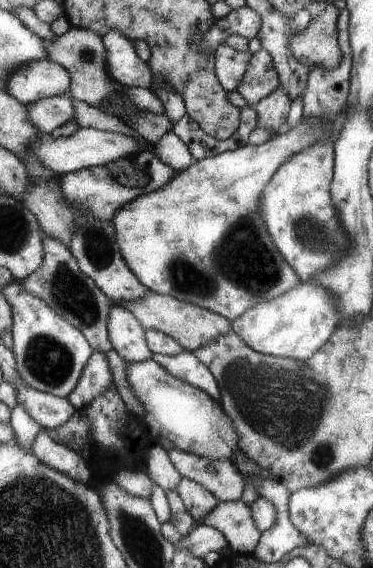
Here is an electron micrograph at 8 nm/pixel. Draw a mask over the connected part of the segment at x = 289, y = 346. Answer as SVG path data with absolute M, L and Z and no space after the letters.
M302 282L286 294L262 302L232 321L232 331L256 352L306 361L317 354L340 325L332 295L322 285Z

